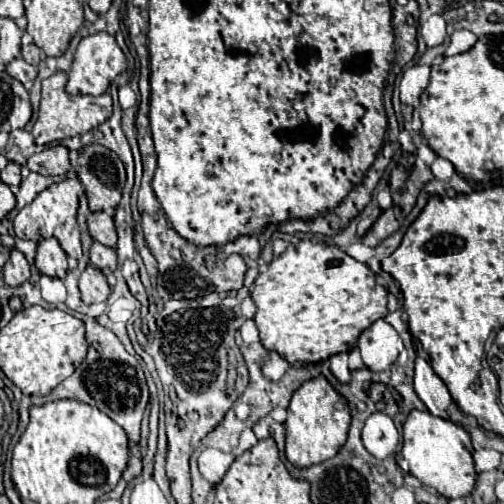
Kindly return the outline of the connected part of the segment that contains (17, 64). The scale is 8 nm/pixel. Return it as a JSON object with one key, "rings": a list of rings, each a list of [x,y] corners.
{"rings":[[[14,58],[14,60],[6,66],[6,72],[8,72],[12,78],[20,80],[26,90],[30,90],[32,84],[34,84],[34,80],[36,80],[36,66],[28,64],[24,58]]]}

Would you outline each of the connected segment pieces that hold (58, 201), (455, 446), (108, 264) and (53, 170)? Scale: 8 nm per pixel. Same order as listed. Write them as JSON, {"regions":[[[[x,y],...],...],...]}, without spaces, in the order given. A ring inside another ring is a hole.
{"regions":[[[[66,178],[58,184],[48,186],[46,190],[42,190],[34,202],[30,202],[28,206],[24,206],[18,216],[14,218],[14,232],[18,238],[22,240],[40,240],[40,238],[58,238],[60,246],[64,248],[64,252],[72,258],[80,258],[82,256],[82,248],[80,248],[80,232],[78,232],[78,224],[76,224],[76,210],[78,210],[78,192],[82,192],[82,182],[78,178]]],[[[412,410],[404,422],[404,444],[396,454],[398,466],[416,476],[424,486],[434,488],[446,498],[464,498],[476,484],[476,470],[466,430],[450,420],[438,418],[428,410]]],[[[94,242],[90,248],[90,264],[94,264],[96,268],[100,268],[104,274],[110,274],[116,270],[118,266],[118,258],[116,258],[116,250],[108,248],[100,242]]],[[[50,146],[38,154],[32,154],[26,164],[32,172],[44,174],[44,176],[56,176],[66,174],[70,170],[68,162],[68,150],[64,146]]]]}

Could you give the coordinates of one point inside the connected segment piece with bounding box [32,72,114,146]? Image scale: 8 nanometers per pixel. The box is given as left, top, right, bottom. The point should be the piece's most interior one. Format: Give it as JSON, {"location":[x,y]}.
{"location":[61,115]}

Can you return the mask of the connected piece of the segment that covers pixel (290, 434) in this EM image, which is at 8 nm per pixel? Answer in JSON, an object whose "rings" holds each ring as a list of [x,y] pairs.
{"rings":[[[320,374],[304,382],[294,392],[284,426],[286,426],[286,458],[298,468],[308,468],[324,460],[330,460],[342,448],[350,428],[350,408],[346,398],[340,396],[334,390],[334,386]]]}

